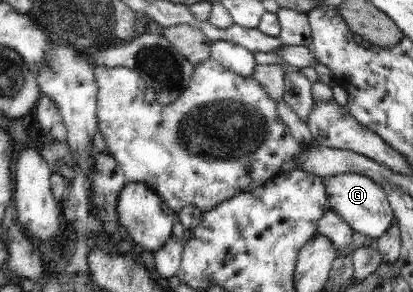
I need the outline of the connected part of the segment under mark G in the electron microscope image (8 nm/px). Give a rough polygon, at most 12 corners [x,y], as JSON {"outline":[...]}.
{"outline":[[356,171],[323,177],[328,208],[378,239],[393,217],[384,189]]}

